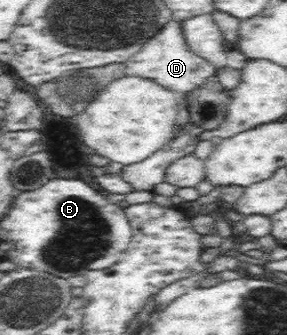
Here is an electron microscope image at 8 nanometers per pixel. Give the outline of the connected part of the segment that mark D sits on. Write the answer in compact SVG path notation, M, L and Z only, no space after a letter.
M175 19L167 22L167 26L163 26L163 30L159 30L159 34L155 34L155 38L145 42L143 48L125 62L125 68L127 68L125 72L129 72L129 76L151 80L165 90L177 94L181 92L180 96L195 90L197 86L201 86L205 79L215 75L217 70L208 60L188 49L180 23Z

